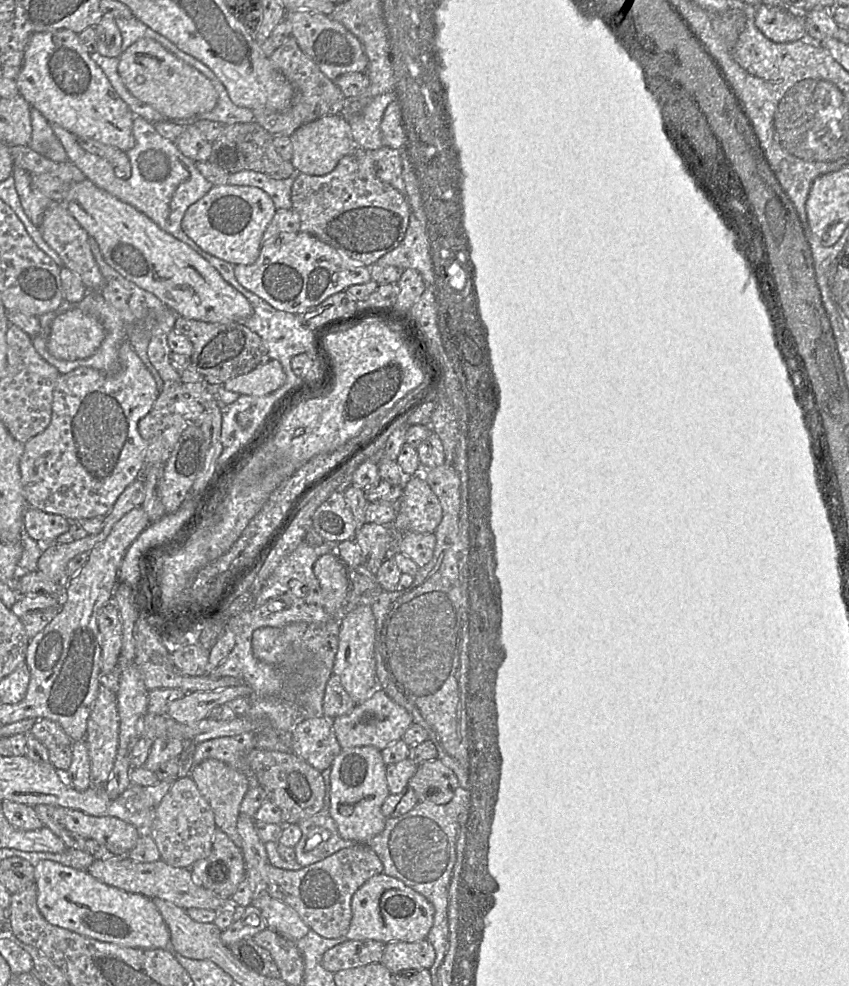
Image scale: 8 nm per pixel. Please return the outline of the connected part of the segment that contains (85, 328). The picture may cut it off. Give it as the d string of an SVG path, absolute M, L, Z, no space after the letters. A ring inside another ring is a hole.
M63 303L58 312L52 314L43 335L53 357L73 361L94 354L105 337L105 330L96 317L71 303Z

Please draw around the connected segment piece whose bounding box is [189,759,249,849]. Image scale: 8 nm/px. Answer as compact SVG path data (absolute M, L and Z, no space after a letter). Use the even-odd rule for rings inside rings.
M216 759L204 760L191 770L189 776L196 784L200 794L210 805L217 829L223 831L242 849L242 843L237 832L237 821L240 815L241 802L249 789L247 778L238 770Z

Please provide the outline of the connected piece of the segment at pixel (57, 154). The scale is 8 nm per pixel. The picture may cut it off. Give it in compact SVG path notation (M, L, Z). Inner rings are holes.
M31 109L32 135L29 147L54 162L62 163L68 160L67 153L55 136L51 124L36 109Z

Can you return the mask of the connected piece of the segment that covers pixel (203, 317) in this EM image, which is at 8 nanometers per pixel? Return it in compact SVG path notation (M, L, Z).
M89 179L74 185L62 203L88 233L108 266L139 288L155 295L179 316L209 323L242 323L252 314L253 309L248 299L227 283L198 252L163 231L133 206L98 188Z

